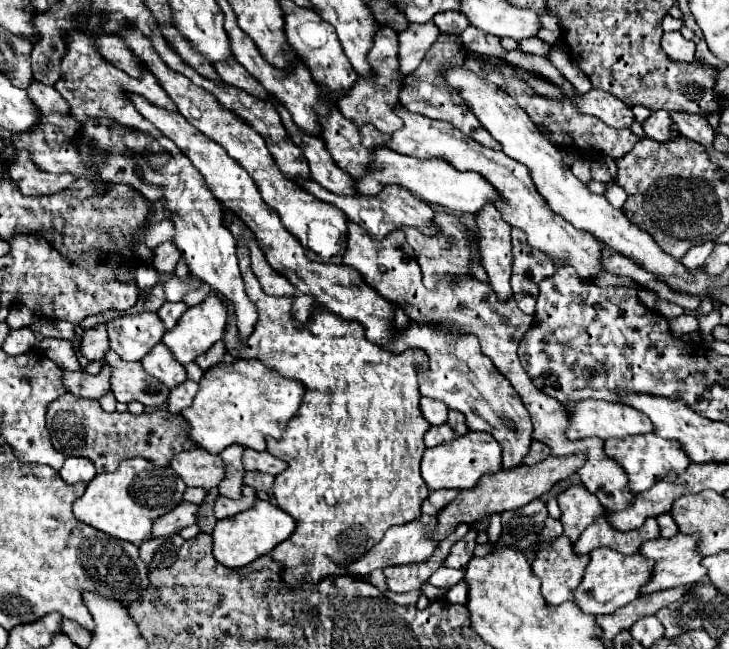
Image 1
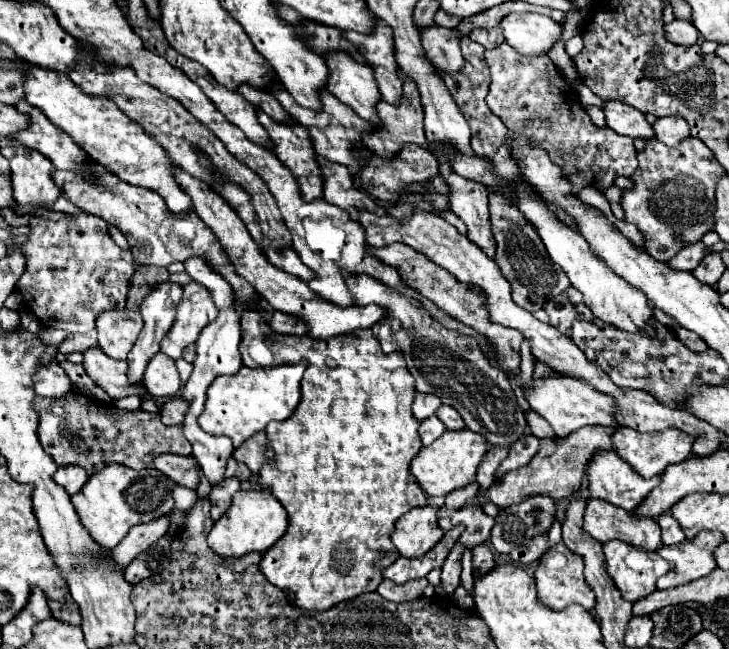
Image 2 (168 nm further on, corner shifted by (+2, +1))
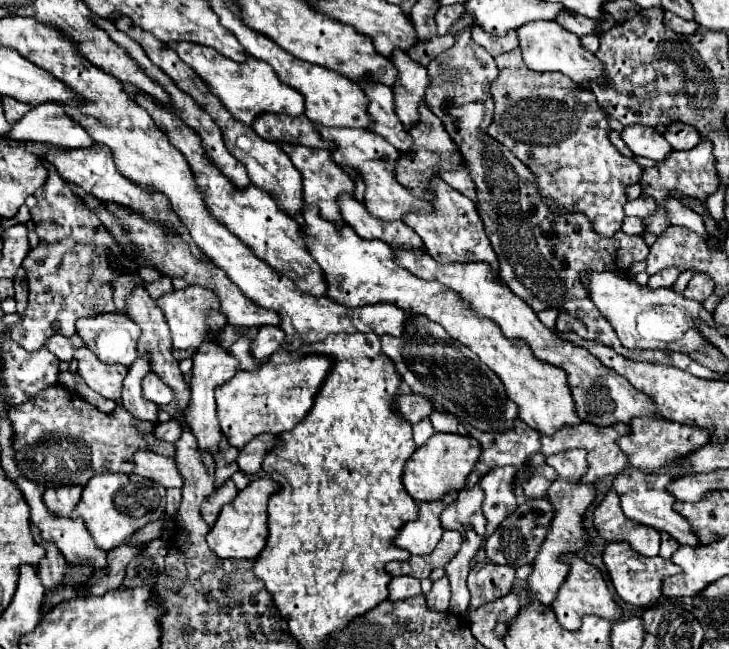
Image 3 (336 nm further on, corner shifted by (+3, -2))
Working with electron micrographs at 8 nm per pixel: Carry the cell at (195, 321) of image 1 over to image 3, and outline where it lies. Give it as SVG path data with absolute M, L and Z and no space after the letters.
M190 285L182 291L174 291L168 293L164 297L158 299L158 307L162 309L166 323L172 331L172 341L176 349L196 349L200 347L200 343L212 337L212 335L220 335L227 319L224 314L219 311L219 300L212 291L198 287L198 285Z

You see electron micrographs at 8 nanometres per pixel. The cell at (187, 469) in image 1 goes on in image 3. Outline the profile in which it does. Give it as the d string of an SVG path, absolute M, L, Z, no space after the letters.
M154 451L136 453L136 471L134 473L154 479L156 483L160 483L164 487L182 487L184 485L184 479L178 473L176 463L170 457L158 455Z

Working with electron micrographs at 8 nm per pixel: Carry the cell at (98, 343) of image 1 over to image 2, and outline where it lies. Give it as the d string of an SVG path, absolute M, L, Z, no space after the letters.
M95 330L89 332L89 334L73 334L73 336L65 338L65 340L59 344L57 352L59 352L59 354L85 352L85 350L89 350L89 348L93 348L93 346L97 346L97 332L95 332Z

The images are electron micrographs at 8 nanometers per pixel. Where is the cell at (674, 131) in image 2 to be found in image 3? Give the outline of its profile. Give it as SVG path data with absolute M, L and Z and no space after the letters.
M670 123L664 131L664 139L672 145L672 149L676 151L688 151L692 147L696 147L702 139L700 139L700 133L690 127L690 125L684 125L684 123Z

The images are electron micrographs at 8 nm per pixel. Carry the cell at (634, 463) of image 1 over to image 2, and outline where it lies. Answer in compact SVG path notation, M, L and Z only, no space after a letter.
M617 428L613 434L613 444L615 444L615 452L625 462L629 462L637 474L641 474L643 478L653 478L659 476L669 464L677 464L691 456L693 436L677 428L669 428L665 432L647 432L647 434L637 432L633 428Z

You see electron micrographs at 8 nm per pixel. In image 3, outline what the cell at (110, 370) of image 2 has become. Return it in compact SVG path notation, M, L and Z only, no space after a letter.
M86 347L76 351L74 359L78 361L78 375L88 383L88 387L106 399L120 399L120 383L128 371L124 365L106 365Z

